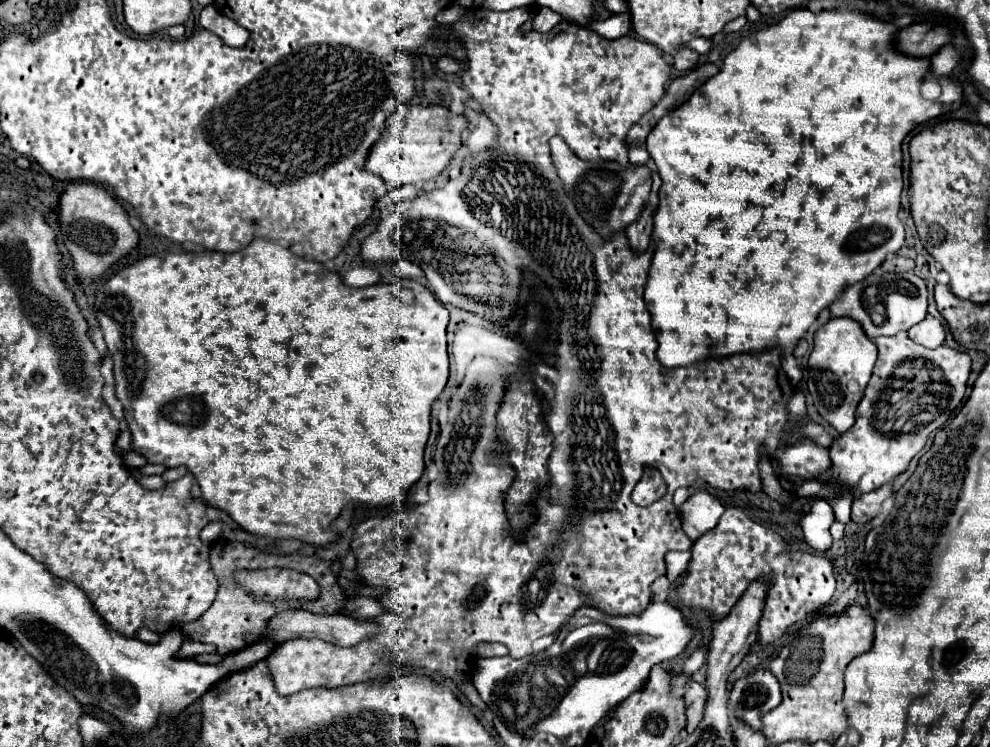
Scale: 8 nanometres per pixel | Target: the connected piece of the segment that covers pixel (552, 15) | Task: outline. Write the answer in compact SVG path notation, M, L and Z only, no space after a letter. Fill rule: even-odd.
M538 7L532 17L532 27L540 33L548 33L560 21L562 21L562 15L558 15L556 11L552 11L548 7Z

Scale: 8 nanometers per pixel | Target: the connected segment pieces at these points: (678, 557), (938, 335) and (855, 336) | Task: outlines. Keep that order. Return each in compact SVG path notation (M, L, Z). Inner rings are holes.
M670 551L666 555L666 577L670 579L670 583L676 583L684 571L688 569L692 553L690 551Z
M928 315L924 321L920 321L918 325L908 329L908 337L912 341L916 341L918 345L922 345L922 347L936 349L936 347L940 347L944 343L946 331L944 331L944 327L942 327L942 323L938 319Z
M832 317L814 333L814 349L808 355L808 391L818 413L838 431L844 433L854 425L854 411L864 395L876 363L876 345L866 337L858 321L850 317Z

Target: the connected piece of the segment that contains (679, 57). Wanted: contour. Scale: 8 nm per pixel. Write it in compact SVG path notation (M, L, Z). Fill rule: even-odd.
M680 49L674 57L674 67L678 71L690 71L696 67L696 63L698 63L698 53L690 49Z

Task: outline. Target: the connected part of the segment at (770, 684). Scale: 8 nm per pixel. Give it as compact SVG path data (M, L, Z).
M758 669L734 683L730 691L730 707L752 729L762 729L762 715L778 707L782 701L780 683L770 669Z

